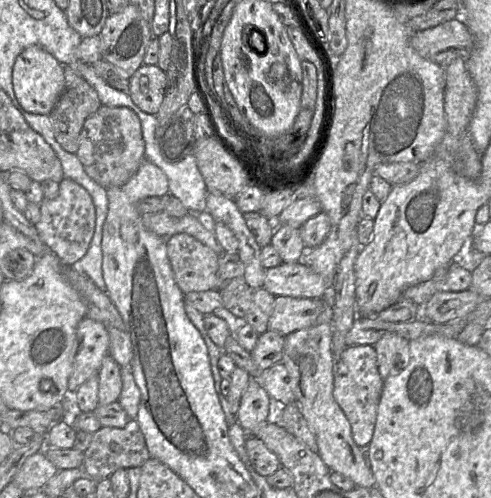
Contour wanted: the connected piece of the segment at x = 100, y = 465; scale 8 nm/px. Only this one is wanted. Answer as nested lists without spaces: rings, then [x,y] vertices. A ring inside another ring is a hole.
[[[130,420],[124,427],[101,427],[92,435],[92,440],[84,452],[83,470],[94,481],[100,481],[111,476],[116,470],[141,467],[150,454],[139,424]]]

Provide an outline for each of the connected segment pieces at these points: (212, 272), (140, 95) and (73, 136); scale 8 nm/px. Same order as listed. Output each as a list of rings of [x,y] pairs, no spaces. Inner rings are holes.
[[[189,234],[167,237],[167,254],[175,281],[184,294],[219,289],[225,283],[218,277],[219,255]]]
[[[142,64],[129,79],[129,96],[142,111],[156,115],[166,88],[166,74],[157,65]]]
[[[84,78],[66,87],[49,114],[55,138],[65,151],[77,152],[84,122],[101,105],[97,92]]]

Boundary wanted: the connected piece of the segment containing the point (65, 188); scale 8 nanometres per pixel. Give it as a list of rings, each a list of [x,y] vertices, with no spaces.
[[[63,178],[54,199],[43,199],[39,204],[40,219],[34,225],[39,239],[64,266],[72,266],[87,252],[95,230],[95,208],[89,193],[78,183]]]

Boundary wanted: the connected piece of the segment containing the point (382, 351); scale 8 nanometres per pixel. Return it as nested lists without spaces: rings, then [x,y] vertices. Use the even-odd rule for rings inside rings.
[[[388,333],[373,345],[378,371],[383,381],[397,375],[407,365],[410,357],[409,342],[397,334]]]

